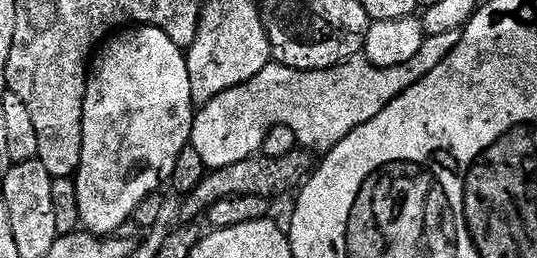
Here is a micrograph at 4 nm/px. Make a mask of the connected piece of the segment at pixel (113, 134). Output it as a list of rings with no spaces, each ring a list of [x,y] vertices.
[[[138,26],[126,29],[124,32],[117,32],[112,35],[100,47],[95,61],[91,66],[91,73],[88,82],[85,83],[85,103],[83,104],[83,156],[75,175],[77,182],[77,214],[81,217],[81,222],[86,231],[94,236],[113,236],[125,221],[132,219],[136,208],[142,204],[149,194],[156,194],[162,189],[161,182],[165,182],[177,170],[177,161],[181,158],[181,153],[187,150],[193,137],[193,119],[195,117],[195,103],[191,96],[191,76],[187,72],[187,54],[182,47],[154,26]]]

